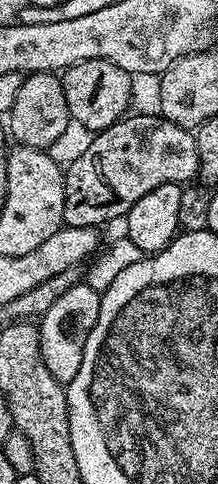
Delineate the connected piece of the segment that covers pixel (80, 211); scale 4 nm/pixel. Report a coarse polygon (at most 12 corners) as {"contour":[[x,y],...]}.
{"contour":[[128,114],[66,165],[63,222],[199,175],[195,132]]}

